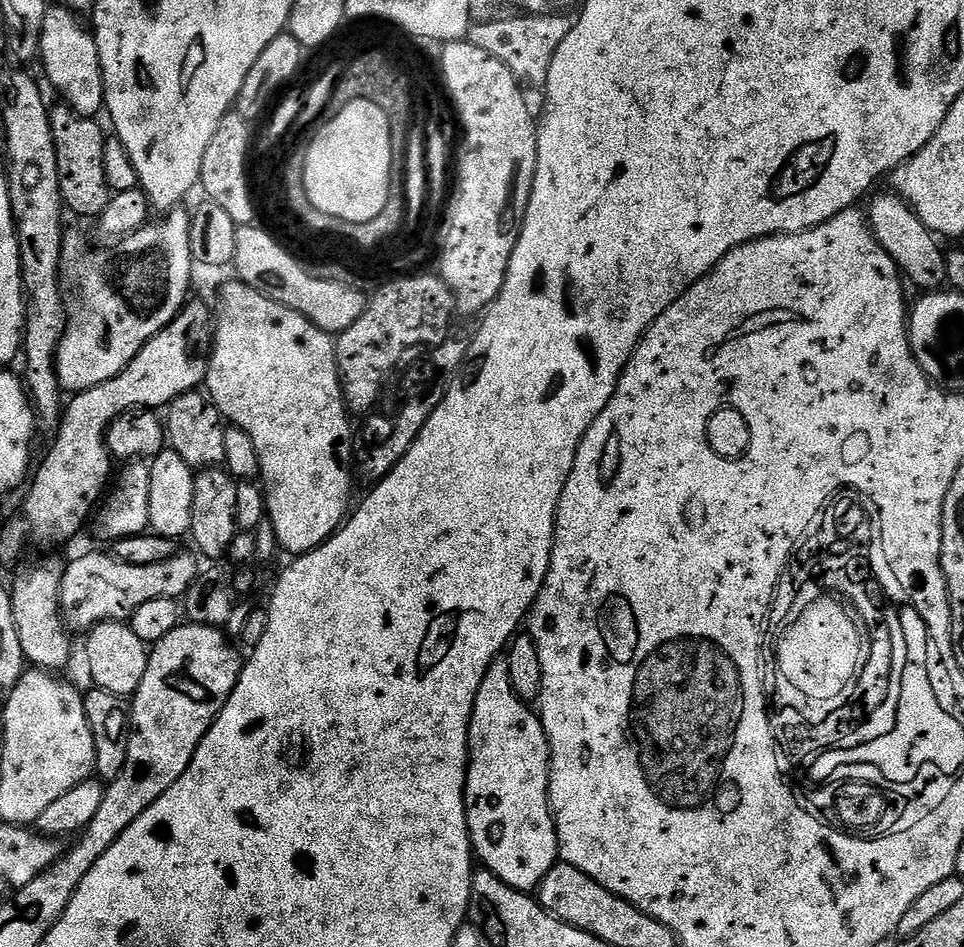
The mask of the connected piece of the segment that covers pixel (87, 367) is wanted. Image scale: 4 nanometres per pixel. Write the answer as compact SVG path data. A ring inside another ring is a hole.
M177 206L160 221L149 222L143 228L119 241L112 252L95 252L88 245L88 240L80 232L65 231L60 274L67 291L76 295L76 305L71 305L70 315L66 320L64 336L56 351L56 373L61 389L69 393L85 392L102 382L110 382L154 338L180 314L190 299L188 287L192 284L194 261L190 250L190 224L192 217L183 207Z

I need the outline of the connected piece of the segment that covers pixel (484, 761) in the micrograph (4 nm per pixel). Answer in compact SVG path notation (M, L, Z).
M497 658L486 670L468 727L468 777L464 787L464 805L468 811L468 833L472 839L475 859L492 872L506 886L519 892L535 893L540 883L560 860L560 843L556 833L556 819L548 802L548 771L552 769L552 755L544 733L544 723L520 699L510 682L507 659Z

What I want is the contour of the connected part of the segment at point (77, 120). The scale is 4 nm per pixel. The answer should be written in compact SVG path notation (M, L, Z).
M67 106L53 107L52 133L58 154L58 182L62 190L65 209L76 216L99 218L113 198L112 187L106 182L106 133L96 125L95 119L80 116Z

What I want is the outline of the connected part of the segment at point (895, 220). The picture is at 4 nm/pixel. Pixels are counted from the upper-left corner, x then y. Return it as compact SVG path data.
M895 194L875 196L871 197L872 205L866 208L868 226L882 250L890 254L890 258L900 269L903 279L909 285L917 284L918 287L924 288L920 290L925 293L943 289L948 284L946 252L945 249L940 249L941 241L936 233L931 232L921 222L916 211L902 197Z

